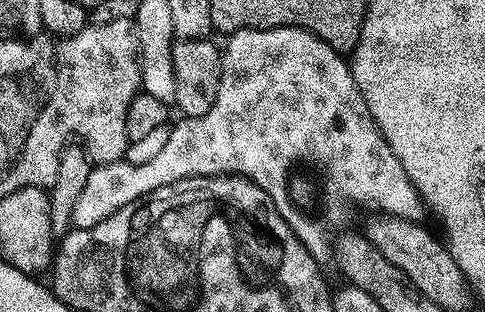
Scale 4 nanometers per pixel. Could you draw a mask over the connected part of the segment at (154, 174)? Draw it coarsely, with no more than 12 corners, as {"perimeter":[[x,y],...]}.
{"perimeter":[[242,28],[157,158],[92,167],[71,223],[246,176],[313,253],[350,200],[425,205],[350,63]]}

